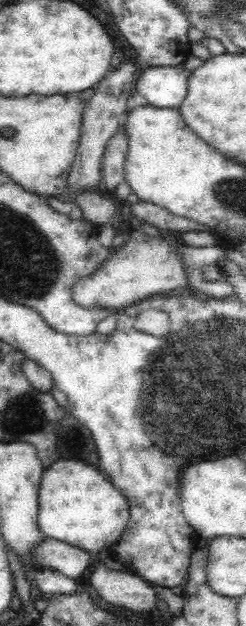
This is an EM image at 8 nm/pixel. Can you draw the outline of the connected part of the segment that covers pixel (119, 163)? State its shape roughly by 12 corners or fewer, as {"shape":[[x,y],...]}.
{"shape":[[120,125],[105,148],[101,179],[109,191],[125,180],[127,134]]}

